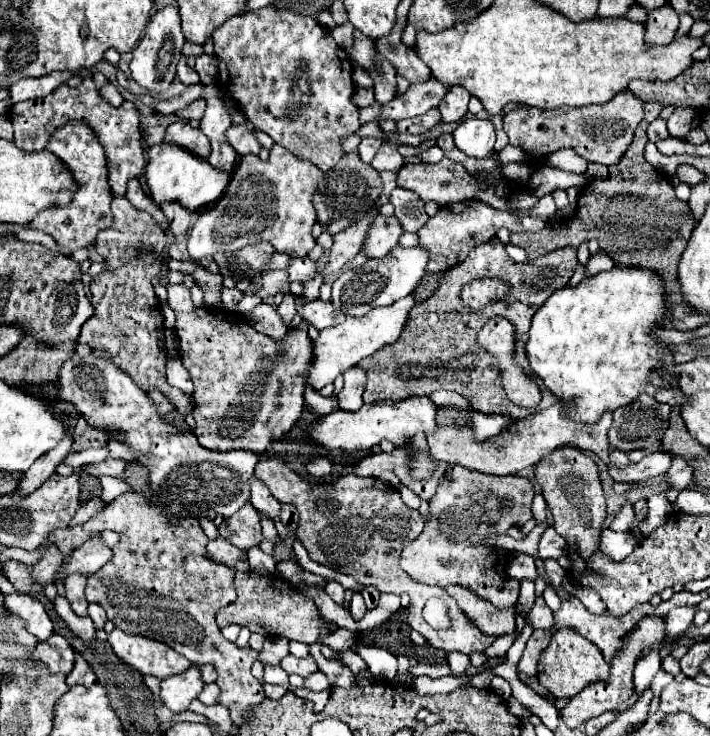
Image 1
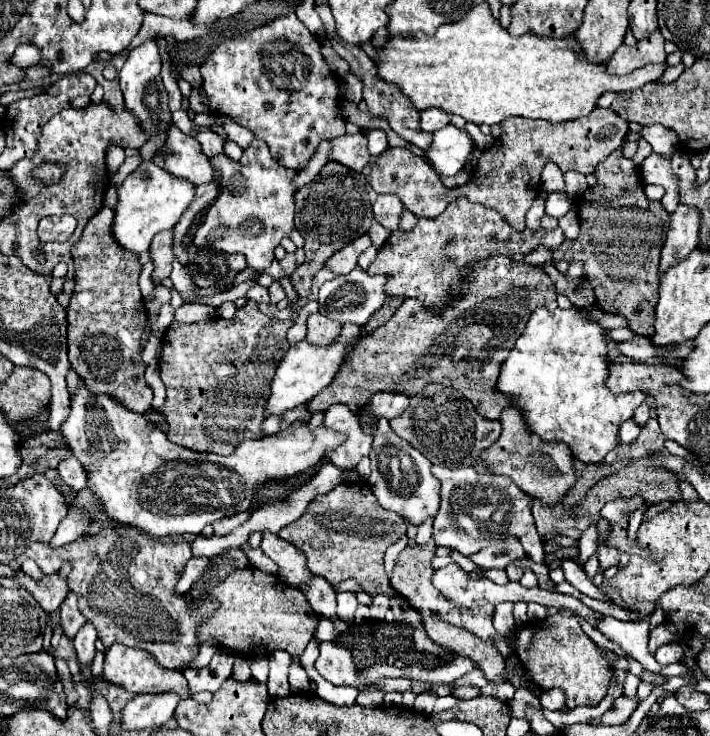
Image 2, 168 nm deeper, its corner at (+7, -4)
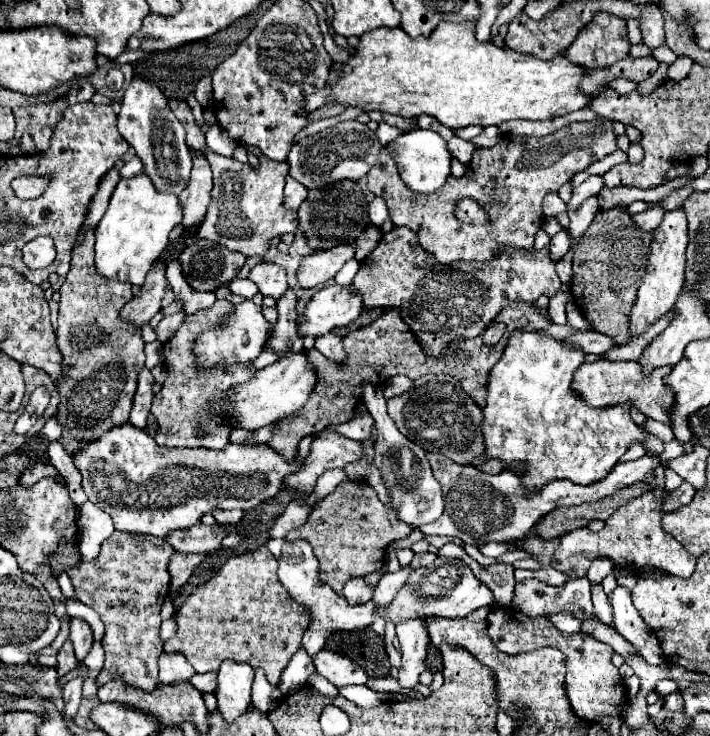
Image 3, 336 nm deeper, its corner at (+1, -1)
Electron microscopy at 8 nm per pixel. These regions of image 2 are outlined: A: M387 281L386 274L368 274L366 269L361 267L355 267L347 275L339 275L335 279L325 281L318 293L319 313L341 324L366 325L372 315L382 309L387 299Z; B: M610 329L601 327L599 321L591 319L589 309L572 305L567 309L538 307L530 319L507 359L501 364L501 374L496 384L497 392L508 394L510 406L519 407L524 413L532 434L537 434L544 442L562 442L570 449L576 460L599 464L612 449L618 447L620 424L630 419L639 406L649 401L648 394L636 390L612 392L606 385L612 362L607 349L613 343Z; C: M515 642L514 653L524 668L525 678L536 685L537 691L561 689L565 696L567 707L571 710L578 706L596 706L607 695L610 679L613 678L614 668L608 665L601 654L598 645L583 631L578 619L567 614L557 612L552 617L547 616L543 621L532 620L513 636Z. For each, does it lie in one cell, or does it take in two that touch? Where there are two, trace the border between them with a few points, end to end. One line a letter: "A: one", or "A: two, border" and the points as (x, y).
A: one
B: one
C: one

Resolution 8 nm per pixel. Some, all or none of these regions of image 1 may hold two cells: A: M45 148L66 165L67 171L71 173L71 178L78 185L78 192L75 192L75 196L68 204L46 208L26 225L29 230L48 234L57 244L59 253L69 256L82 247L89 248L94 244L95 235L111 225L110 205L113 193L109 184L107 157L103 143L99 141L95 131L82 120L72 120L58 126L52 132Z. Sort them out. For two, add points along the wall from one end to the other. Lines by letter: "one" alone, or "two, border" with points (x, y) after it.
A: one

